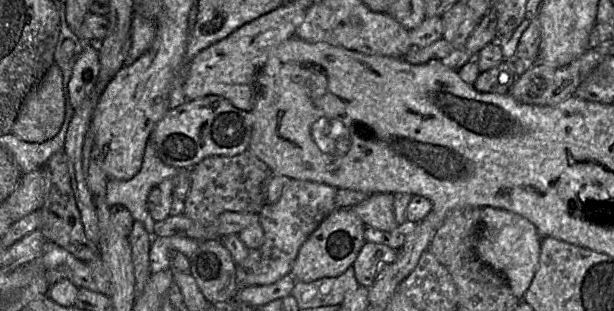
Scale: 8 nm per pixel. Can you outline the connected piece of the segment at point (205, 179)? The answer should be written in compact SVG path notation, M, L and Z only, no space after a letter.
M249 148L235 156L209 156L190 169L190 189L184 199L183 215L207 225L224 212L258 214L265 205L262 183L270 174L269 167Z

